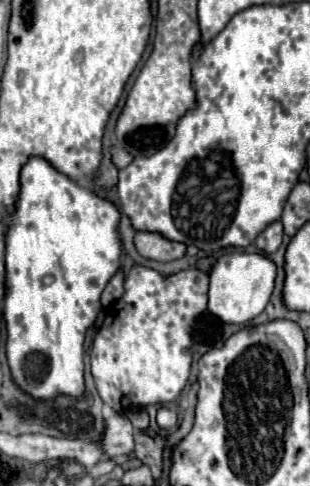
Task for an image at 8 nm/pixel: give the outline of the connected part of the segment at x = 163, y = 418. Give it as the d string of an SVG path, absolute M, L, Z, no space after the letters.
M161 408L157 412L157 424L159 424L161 430L173 430L173 428L177 428L177 422L179 422L179 418L177 418L175 410Z

